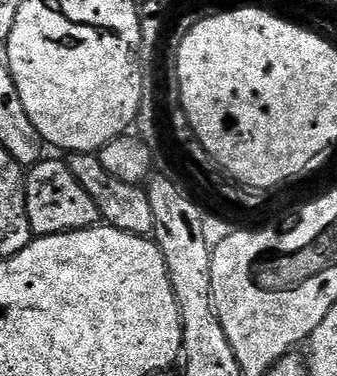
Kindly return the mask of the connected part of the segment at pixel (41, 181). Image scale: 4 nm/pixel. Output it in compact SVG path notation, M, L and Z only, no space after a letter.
M43 159L37 165L29 166L25 179L28 223L34 237L91 229L93 225L99 224L98 208L92 195L88 195L84 187L80 187L76 175L72 175L70 166L65 160Z

